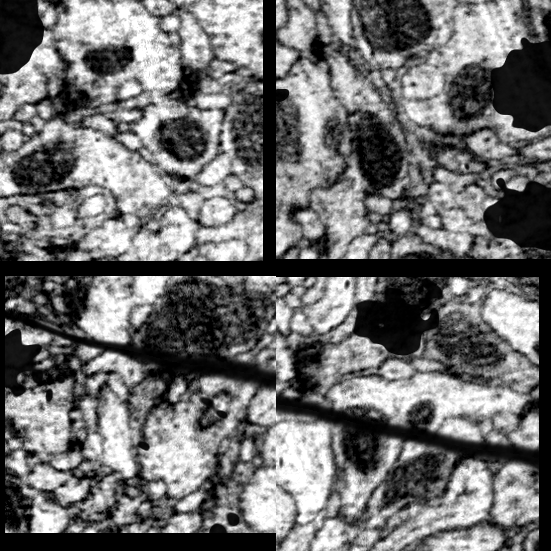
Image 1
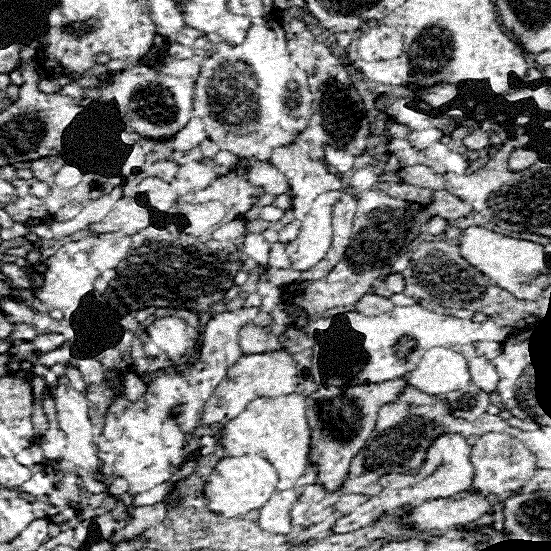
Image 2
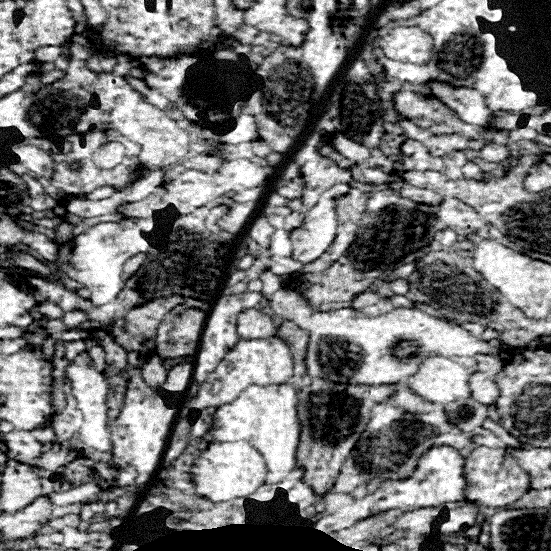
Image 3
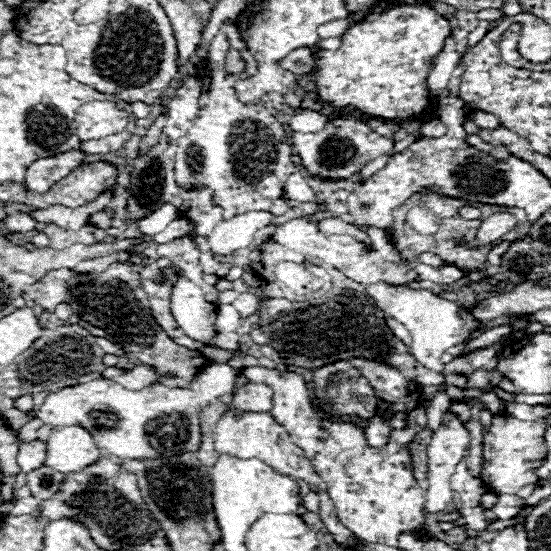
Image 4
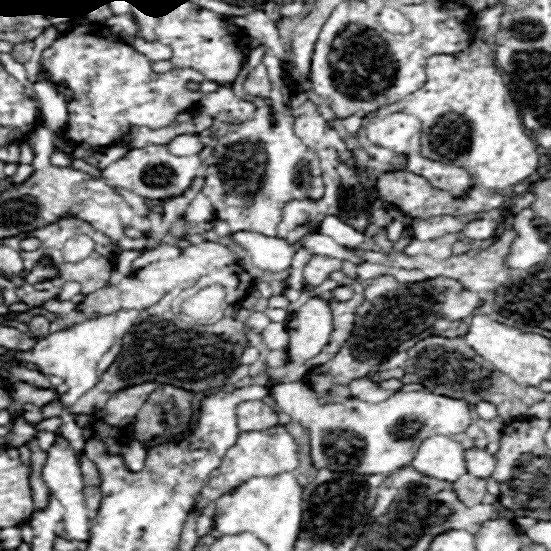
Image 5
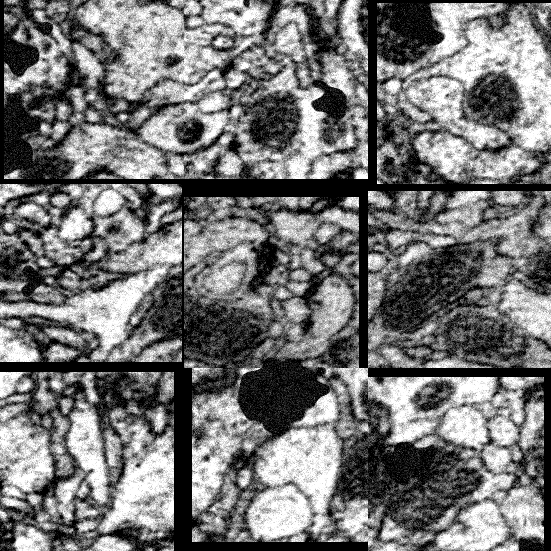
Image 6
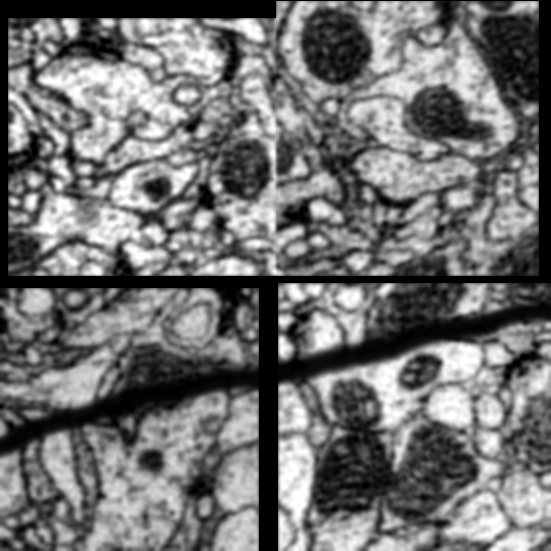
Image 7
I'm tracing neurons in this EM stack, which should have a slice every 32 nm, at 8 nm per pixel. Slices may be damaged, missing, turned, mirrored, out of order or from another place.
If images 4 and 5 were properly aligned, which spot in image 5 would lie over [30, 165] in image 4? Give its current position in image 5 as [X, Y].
[467, 173]

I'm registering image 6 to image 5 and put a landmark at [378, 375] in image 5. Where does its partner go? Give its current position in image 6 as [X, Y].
[410, 342]

